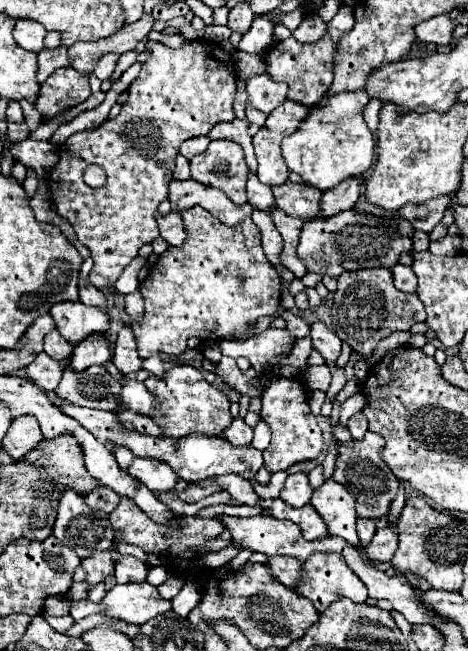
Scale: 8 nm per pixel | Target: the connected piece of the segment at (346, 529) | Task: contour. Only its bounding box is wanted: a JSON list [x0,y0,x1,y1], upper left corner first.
[311,477,359,547]

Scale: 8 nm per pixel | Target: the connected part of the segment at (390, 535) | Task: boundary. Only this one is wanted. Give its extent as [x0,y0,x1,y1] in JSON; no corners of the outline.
[365,527,397,561]

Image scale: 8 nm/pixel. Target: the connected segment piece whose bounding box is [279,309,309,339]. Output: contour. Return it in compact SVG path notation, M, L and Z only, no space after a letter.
M283 309L279 317L287 323L285 329L287 329L295 339L301 339L301 337L309 335L309 325L307 325L307 321L305 321L301 315L297 315L297 313L289 311L289 309Z

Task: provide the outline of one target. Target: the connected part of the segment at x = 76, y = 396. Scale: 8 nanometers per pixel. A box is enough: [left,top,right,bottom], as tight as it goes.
[55,365,123,411]

